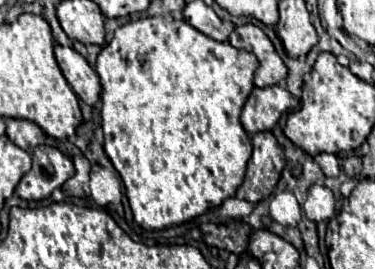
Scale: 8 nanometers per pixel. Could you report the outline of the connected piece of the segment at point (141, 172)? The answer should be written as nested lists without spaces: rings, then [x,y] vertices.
[[[142,17],[138,21],[126,23],[122,27],[116,29],[112,41],[102,47],[100,55],[98,55],[98,65],[96,65],[96,73],[100,77],[100,85],[102,85],[102,109],[100,109],[100,117],[102,117],[102,129],[104,129],[104,151],[108,155],[108,159],[112,161],[112,165],[116,167],[116,171],[122,177],[124,183],[124,191],[134,215],[134,221],[144,227],[144,229],[166,229],[172,225],[180,225],[190,221],[192,217],[198,217],[206,211],[210,211],[212,207],[218,207],[224,203],[224,199],[232,197],[236,193],[236,189],[240,187],[240,181],[244,181],[244,173],[248,167],[248,161],[252,157],[252,141],[250,135],[244,131],[242,123],[240,123],[240,111],[244,107],[244,101],[248,99],[248,93],[254,89],[252,77],[254,71],[258,69],[258,61],[252,53],[234,49],[230,43],[220,43],[210,39],[208,35],[196,31],[194,27],[190,27],[188,23],[184,23],[182,19],[174,19],[174,21],[166,21],[164,17]]]

